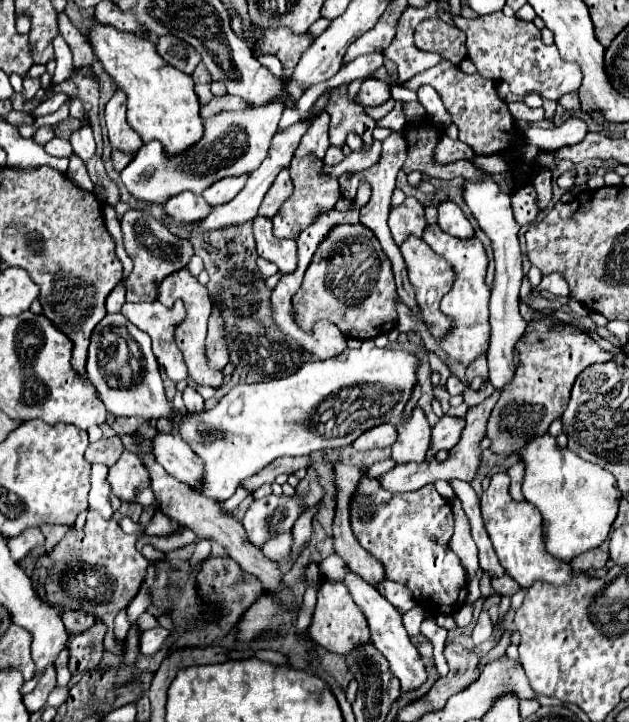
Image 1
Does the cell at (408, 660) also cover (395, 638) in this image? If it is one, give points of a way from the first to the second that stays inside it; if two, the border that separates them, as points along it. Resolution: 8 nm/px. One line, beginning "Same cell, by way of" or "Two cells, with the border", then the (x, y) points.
Same cell, by way of (400, 650)

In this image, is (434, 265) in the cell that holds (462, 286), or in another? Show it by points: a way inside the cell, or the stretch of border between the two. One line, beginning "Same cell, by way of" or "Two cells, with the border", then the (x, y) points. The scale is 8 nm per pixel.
Two cells, with the border (423, 240), (453, 268), (454, 281), (451, 290), (446, 295), (443, 295), (440, 304)

